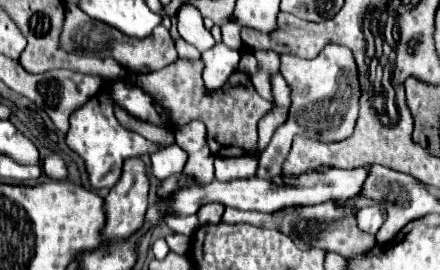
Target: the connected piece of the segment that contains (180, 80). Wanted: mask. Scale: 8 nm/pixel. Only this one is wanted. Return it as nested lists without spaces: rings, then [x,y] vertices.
[[[180,57],[160,71],[139,75],[137,84],[168,111],[170,125],[174,129],[180,129],[190,121],[202,121],[206,125],[208,146],[218,143],[212,147],[214,155],[216,149],[220,157],[258,155],[258,122],[274,109],[274,103],[262,99],[256,93],[250,75],[240,71],[234,71],[224,87],[208,91],[202,78],[203,68],[202,59],[192,61]]]

